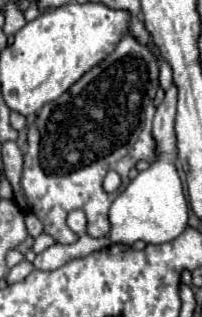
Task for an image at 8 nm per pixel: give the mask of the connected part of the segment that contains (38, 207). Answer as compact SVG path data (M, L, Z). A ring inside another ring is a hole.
M125 35L117 49L99 65L95 65L89 73L85 73L77 83L73 83L59 99L49 101L37 113L35 123L29 127L27 137L27 153L25 153L25 167L21 175L21 185L25 191L25 199L31 211L39 217L49 233L57 243L75 243L73 231L67 227L65 217L73 209L81 209L87 215L87 235L91 237L105 237L109 233L109 205L125 191L125 185L130 182L129 171L136 164L145 160L155 159L155 141L152 136L153 117L156 106L153 103L155 91L159 87L159 61L149 51L149 47L141 45L131 35ZM113 169L121 175L121 187L115 193L103 191L103 179L107 171Z

